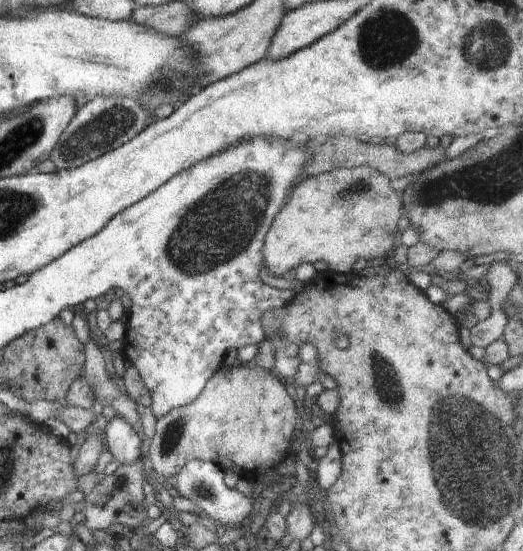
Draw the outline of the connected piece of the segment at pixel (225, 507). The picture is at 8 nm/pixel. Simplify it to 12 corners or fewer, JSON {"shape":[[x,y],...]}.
{"shape":[[185,463],[176,489],[223,529],[243,526],[252,500],[219,465]]}

